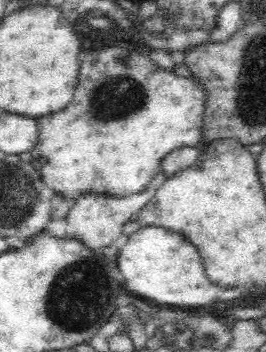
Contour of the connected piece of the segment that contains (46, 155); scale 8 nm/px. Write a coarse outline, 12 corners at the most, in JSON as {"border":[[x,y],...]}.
{"border":[[130,42],[35,119],[55,197],[128,199],[202,137],[195,80]]}

